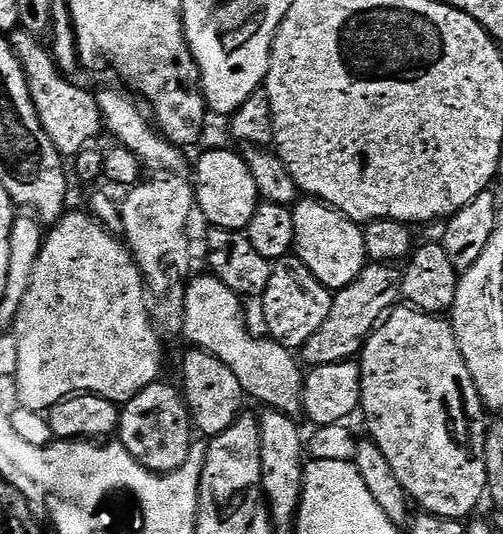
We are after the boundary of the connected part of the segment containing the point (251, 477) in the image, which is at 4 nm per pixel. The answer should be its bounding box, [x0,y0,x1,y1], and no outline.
[199,412,261,510]

